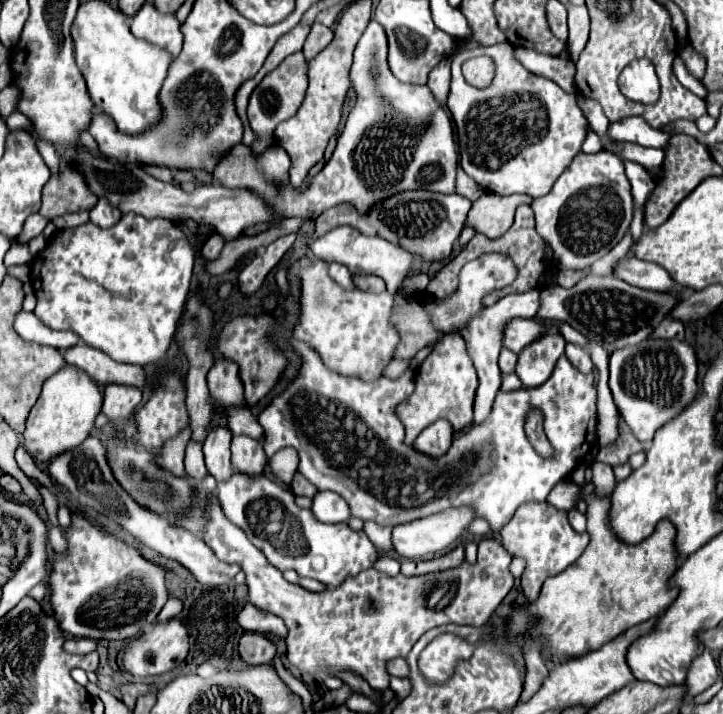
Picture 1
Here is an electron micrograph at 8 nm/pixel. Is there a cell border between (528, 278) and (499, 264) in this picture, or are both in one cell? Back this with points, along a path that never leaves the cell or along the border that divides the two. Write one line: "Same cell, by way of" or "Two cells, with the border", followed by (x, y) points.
Two cells, with the border (484, 307), (482, 299), (486, 295), (510, 286), (517, 279), (518, 268), (516, 267), (515, 260)

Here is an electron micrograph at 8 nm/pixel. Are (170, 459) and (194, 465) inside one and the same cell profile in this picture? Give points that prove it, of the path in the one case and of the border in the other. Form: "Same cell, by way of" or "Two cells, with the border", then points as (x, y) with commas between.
Two cells, with the border (186, 475), (184, 465), (185, 450), (187, 444), (190, 441)

